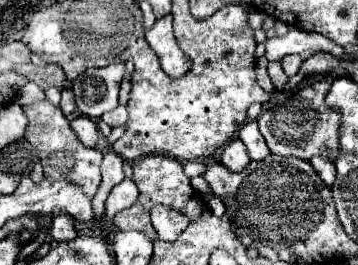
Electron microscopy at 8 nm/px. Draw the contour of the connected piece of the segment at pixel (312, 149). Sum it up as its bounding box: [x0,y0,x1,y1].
[258,74,342,162]

